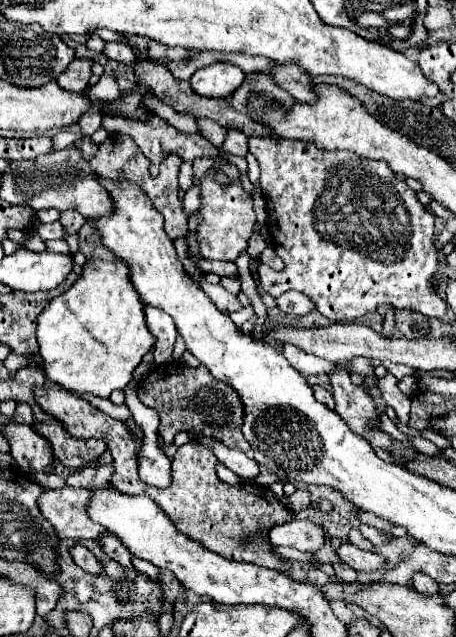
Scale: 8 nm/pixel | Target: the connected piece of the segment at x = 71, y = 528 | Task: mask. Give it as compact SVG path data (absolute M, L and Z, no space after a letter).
M56 488L46 490L40 496L40 512L52 526L60 538L72 540L98 540L102 534L110 534L104 526L92 522L88 518L88 502L92 492L86 488Z

